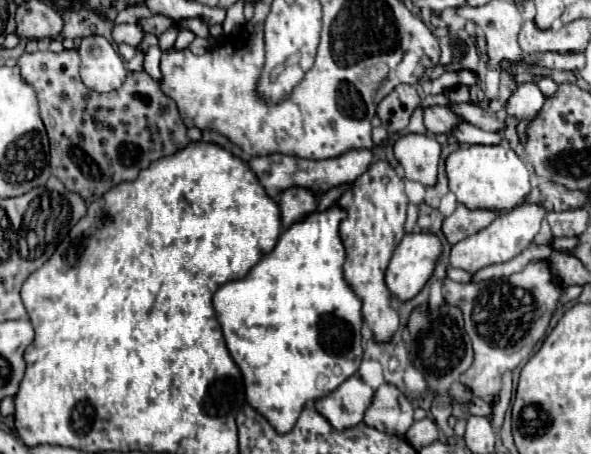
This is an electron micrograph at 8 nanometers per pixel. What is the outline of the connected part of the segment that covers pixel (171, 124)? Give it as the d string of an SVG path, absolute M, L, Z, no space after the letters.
M63 49L61 53L53 51L37 51L23 53L17 59L17 67L21 71L21 79L29 83L37 91L39 113L45 123L49 143L51 143L51 171L65 187L85 201L101 197L111 187L133 181L137 173L149 167L153 161L183 149L189 143L187 127L181 121L177 105L169 99L157 81L153 81L145 71L129 71L125 83L111 93L95 93L89 91L79 79L79 55L77 49Z

